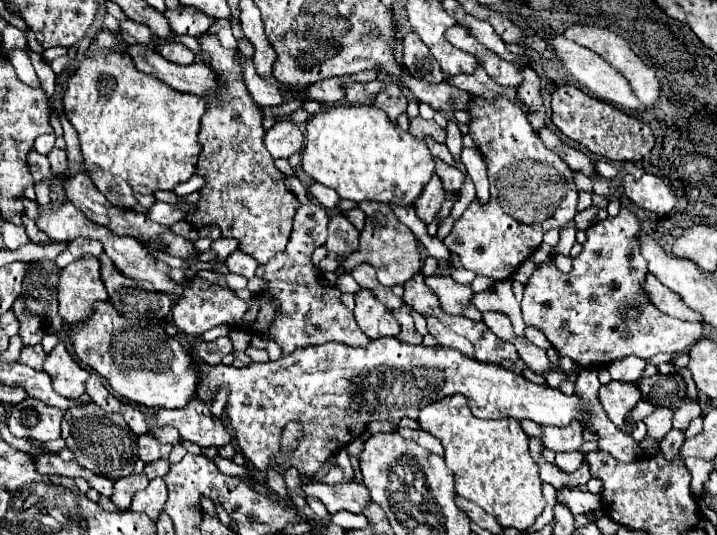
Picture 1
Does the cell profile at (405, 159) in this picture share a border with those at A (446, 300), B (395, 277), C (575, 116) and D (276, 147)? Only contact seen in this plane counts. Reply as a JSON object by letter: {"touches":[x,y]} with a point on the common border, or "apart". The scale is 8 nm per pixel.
{"A":"apart","B":{"touches":[374,201]},"C":"apart","D":{"touches":[304,140]}}

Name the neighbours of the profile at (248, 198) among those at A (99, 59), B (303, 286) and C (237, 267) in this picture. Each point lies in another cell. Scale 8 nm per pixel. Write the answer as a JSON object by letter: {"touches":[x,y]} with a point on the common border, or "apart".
{"A":{"touches":[198,133]},"B":{"touches":[288,238]},"C":{"touches":[249,255]}}

